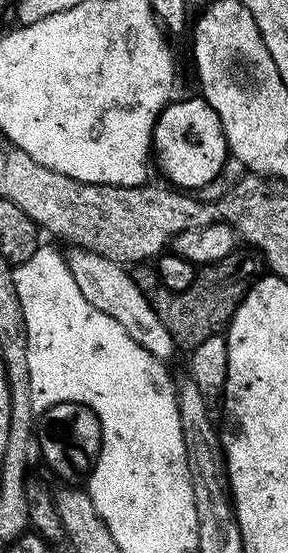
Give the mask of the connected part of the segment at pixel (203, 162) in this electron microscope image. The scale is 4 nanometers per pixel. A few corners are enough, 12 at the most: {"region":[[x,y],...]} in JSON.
{"region":[[177,101],[171,129],[151,136],[153,161],[197,191],[229,155],[217,111]]}

